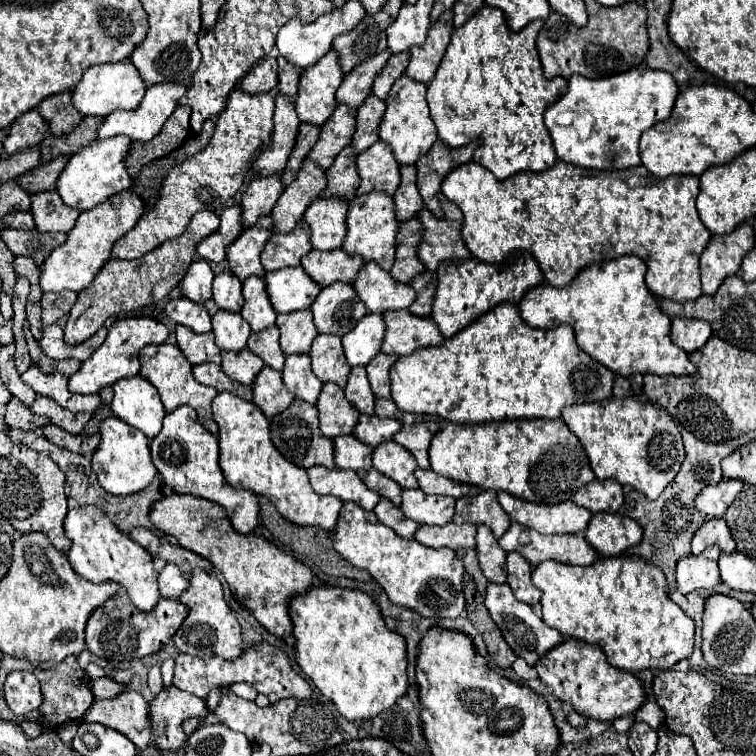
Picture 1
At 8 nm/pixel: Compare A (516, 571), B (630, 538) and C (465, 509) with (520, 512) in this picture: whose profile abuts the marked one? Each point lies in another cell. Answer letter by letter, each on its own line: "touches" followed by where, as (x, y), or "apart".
A: apart
B: touches (588, 523)
C: touches (503, 508)

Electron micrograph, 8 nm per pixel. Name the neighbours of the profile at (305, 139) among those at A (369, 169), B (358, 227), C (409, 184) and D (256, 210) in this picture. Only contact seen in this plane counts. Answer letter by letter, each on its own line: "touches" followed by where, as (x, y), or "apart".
A: apart
B: apart
C: apart
D: touches (281, 180)

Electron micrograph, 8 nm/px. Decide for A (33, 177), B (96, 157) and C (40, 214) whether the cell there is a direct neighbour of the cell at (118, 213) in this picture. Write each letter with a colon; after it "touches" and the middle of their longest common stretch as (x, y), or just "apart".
A: apart
B: touches (104, 200)
C: touches (75, 222)

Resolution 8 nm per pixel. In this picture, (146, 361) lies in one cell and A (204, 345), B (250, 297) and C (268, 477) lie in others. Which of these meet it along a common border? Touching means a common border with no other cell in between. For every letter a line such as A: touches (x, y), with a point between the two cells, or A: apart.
A: touches (184, 355)
B: apart
C: touches (212, 410)

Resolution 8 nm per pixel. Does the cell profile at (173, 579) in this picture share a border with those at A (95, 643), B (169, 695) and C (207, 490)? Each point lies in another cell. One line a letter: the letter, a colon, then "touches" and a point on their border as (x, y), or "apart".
A: touches (169, 598)
B: apart
C: apart

